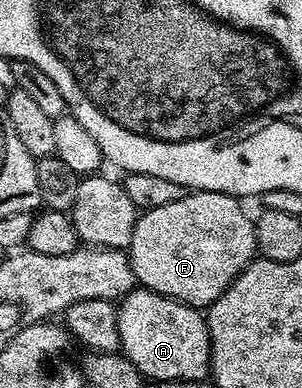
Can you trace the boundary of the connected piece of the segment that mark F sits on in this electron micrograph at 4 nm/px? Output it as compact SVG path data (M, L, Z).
M202 191L188 192L185 199L177 199L177 203L169 203L165 207L153 207L152 209L142 210L135 218L135 226L133 227L133 239L131 240L131 248L129 256L131 266L133 267L133 275L136 282L142 288L165 295L169 299L177 299L181 303L191 305L195 309L203 311L207 306L213 304L233 283L233 279L237 279L237 275L241 275L241 271L251 261L256 260L257 250L255 247L255 223L254 220L242 209L240 198L231 197L228 193L204 193Z

